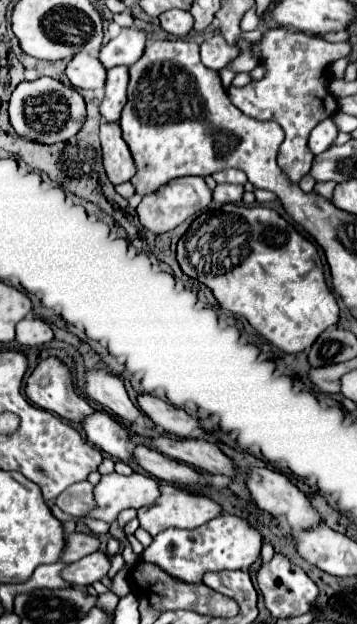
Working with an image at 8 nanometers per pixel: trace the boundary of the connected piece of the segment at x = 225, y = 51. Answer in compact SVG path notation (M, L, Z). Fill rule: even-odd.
M215 34L201 44L201 62L206 67L221 70L239 56L239 46L227 46L227 42Z

